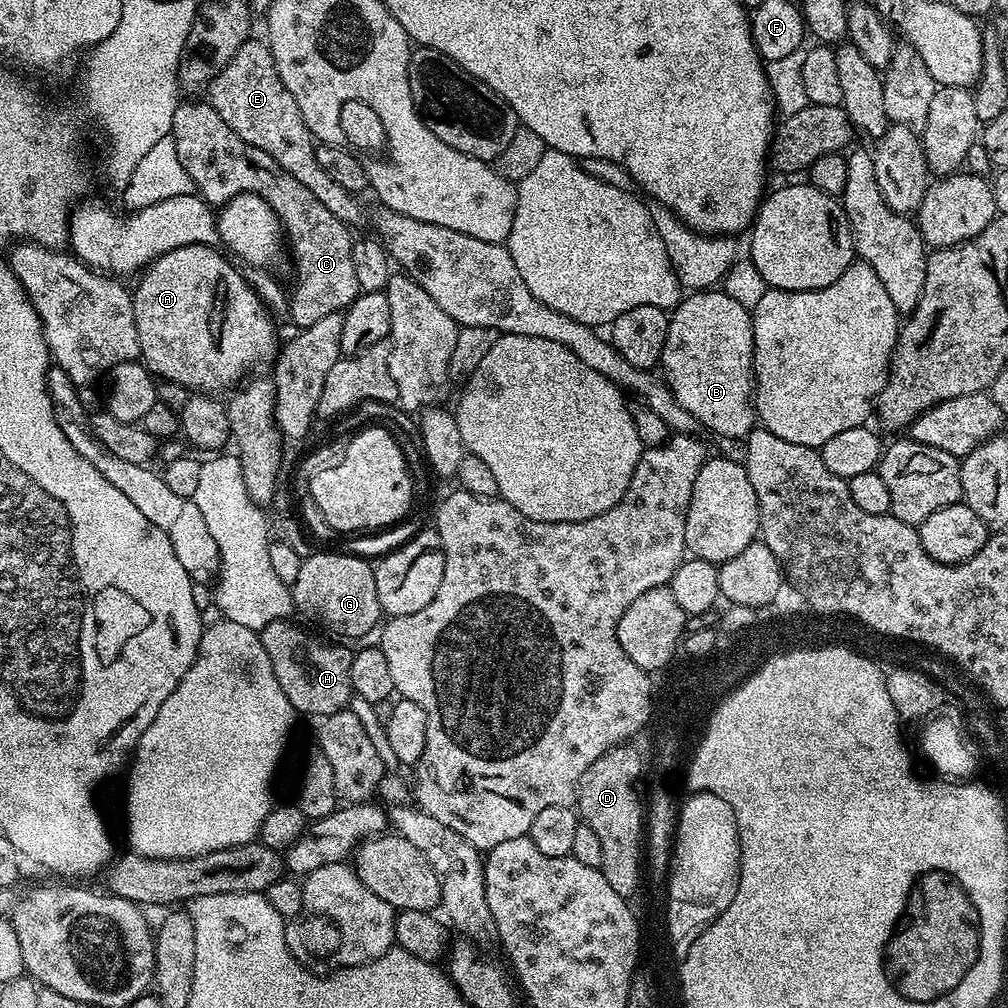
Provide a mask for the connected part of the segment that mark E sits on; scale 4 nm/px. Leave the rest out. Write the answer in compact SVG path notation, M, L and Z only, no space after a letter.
M249 38L244 41L234 58L230 58L226 67L208 83L206 100L218 114L218 118L222 118L222 122L226 122L226 126L230 126L230 130L234 130L238 138L242 138L242 142L258 146L262 154L270 154L270 158L274 158L274 162L278 162L278 166L282 166L286 174L298 178L298 182L302 182L302 186L306 186L306 190L310 190L314 198L318 198L318 202L322 202L322 206L326 206L326 210L334 214L334 218L349 226L363 222L364 208L356 201L359 200L357 193L338 186L338 182L334 182L334 178L330 178L330 174L326 174L326 170L318 166L313 134L302 118L302 110L298 110L298 102L294 102L294 94L286 90L286 86L282 86L282 78L278 78L278 66L274 66L272 51L263 39Z

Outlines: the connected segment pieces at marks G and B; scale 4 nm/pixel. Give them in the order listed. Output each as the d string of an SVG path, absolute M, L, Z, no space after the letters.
M344 550L313 551L312 555L304 558L302 570L290 587L297 613L305 612L310 619L317 620L322 627L340 636L364 636L372 627L375 629L381 623L376 573L365 557L351 555Z
M693 291L685 295L680 303L671 309L666 346L660 355L659 367L664 368L662 376L668 389L674 394L674 398L687 412L694 414L694 418L698 418L701 429L709 428L716 436L725 436L728 440L739 441L757 427L753 358L754 330L751 311L741 302L736 302L726 291Z

